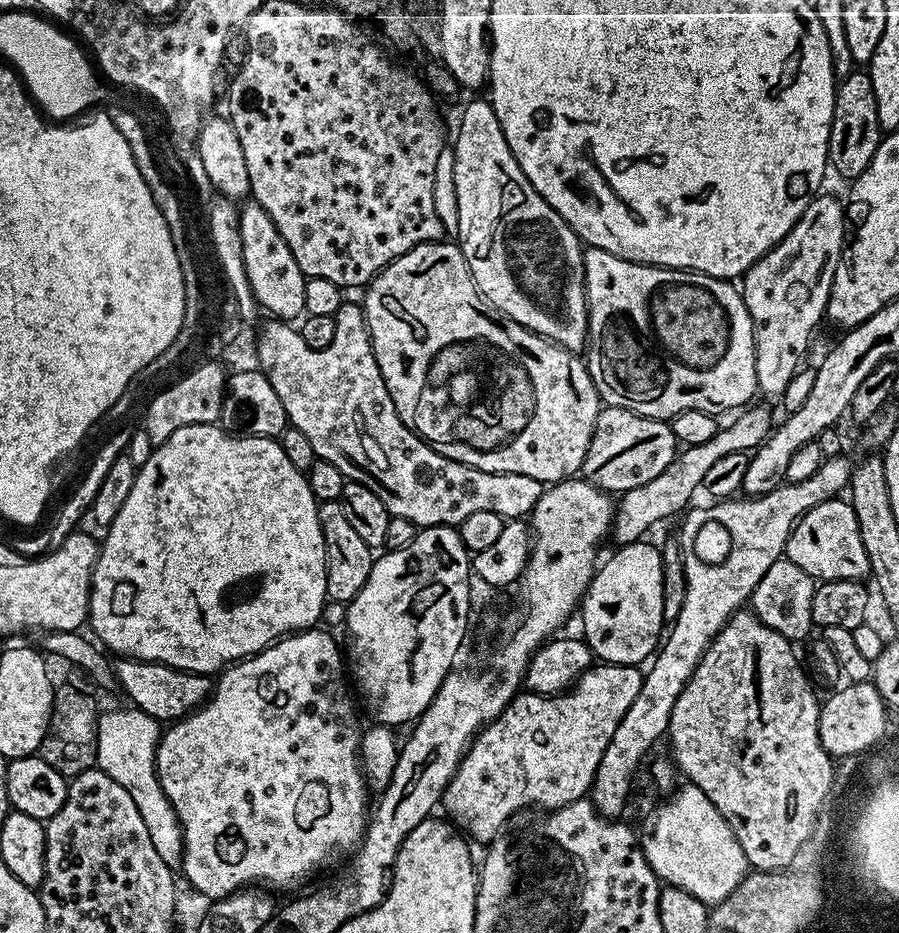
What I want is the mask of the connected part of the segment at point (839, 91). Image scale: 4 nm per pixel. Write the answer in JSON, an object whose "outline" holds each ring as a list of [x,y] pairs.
{"outline":[[[853,70],[836,86],[834,114],[828,139],[828,163],[831,171],[845,176],[848,182],[857,180],[870,166],[882,139],[882,129],[878,122],[878,106],[874,98],[874,82],[867,71]]]}

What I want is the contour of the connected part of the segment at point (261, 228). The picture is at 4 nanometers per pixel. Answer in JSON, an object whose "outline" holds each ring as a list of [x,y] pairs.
{"outline":[[[254,202],[247,204],[249,205],[243,205],[239,211],[239,226],[242,262],[245,264],[250,290],[257,305],[261,309],[264,307],[269,317],[285,322],[295,321],[295,316],[300,318],[305,315],[305,274],[298,266],[298,262],[294,262],[294,254],[290,254],[290,246],[286,246],[286,238],[282,238],[282,234],[278,233],[270,216]]]}

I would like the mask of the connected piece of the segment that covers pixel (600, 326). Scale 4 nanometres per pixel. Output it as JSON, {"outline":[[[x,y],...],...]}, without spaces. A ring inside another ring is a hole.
{"outline":[[[587,247],[584,252],[584,284],[587,286],[588,304],[588,343],[586,345],[586,363],[588,373],[598,390],[601,401],[609,408],[628,408],[639,416],[649,416],[651,420],[671,421],[673,416],[686,410],[702,410],[721,414],[727,408],[740,410],[749,403],[751,396],[757,395],[756,375],[754,374],[754,330],[748,307],[741,289],[735,283],[707,276],[705,272],[689,272],[686,268],[659,268],[656,264],[630,262],[618,258],[601,248]]]}

